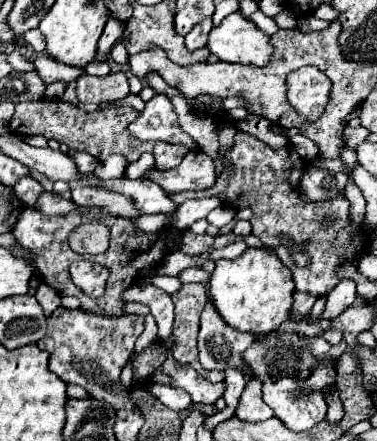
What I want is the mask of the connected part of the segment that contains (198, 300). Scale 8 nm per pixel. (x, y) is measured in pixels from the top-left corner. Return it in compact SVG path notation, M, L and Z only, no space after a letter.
M183 284L179 292L173 296L175 304L175 322L173 322L173 336L175 348L173 356L177 364L191 364L203 378L211 382L221 382L221 372L203 370L197 358L197 334L199 334L199 316L203 306L207 304L207 288L203 284Z

